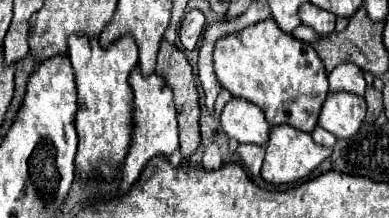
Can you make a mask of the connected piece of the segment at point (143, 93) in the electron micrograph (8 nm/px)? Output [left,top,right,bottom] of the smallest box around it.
[120,66,178,194]

